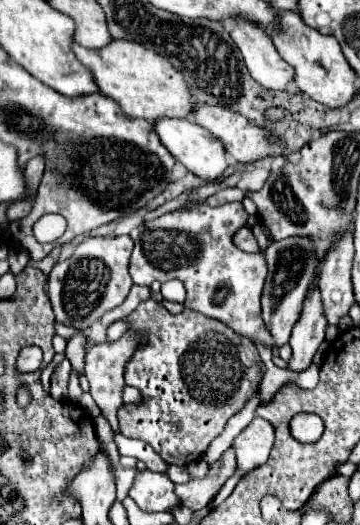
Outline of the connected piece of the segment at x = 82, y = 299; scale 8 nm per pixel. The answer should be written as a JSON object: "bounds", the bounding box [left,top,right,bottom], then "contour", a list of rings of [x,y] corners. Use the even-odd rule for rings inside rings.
{"bounds":[48,235,132,329],"contour":[[[130,235],[120,237],[92,237],[84,239],[70,259],[56,263],[48,279],[48,295],[56,321],[62,325],[72,325],[76,329],[88,329],[106,311],[118,307],[132,289],[132,279],[128,273],[128,263],[132,255]]]}

